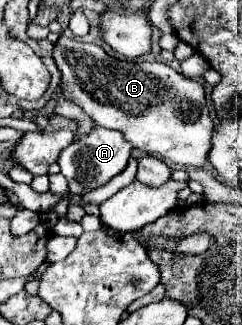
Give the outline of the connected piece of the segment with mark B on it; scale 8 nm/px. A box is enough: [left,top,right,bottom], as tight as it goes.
[53,36,213,170]

